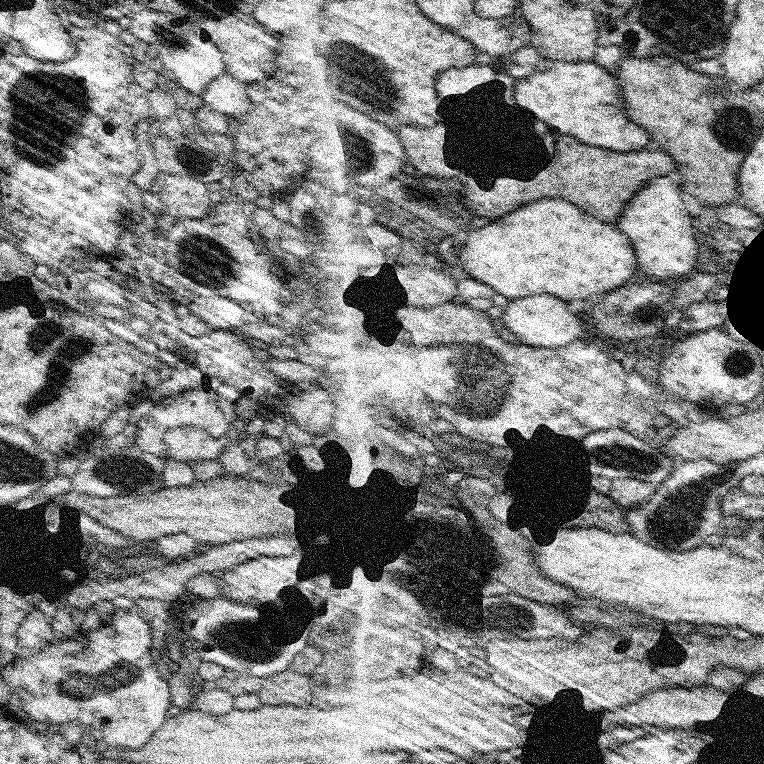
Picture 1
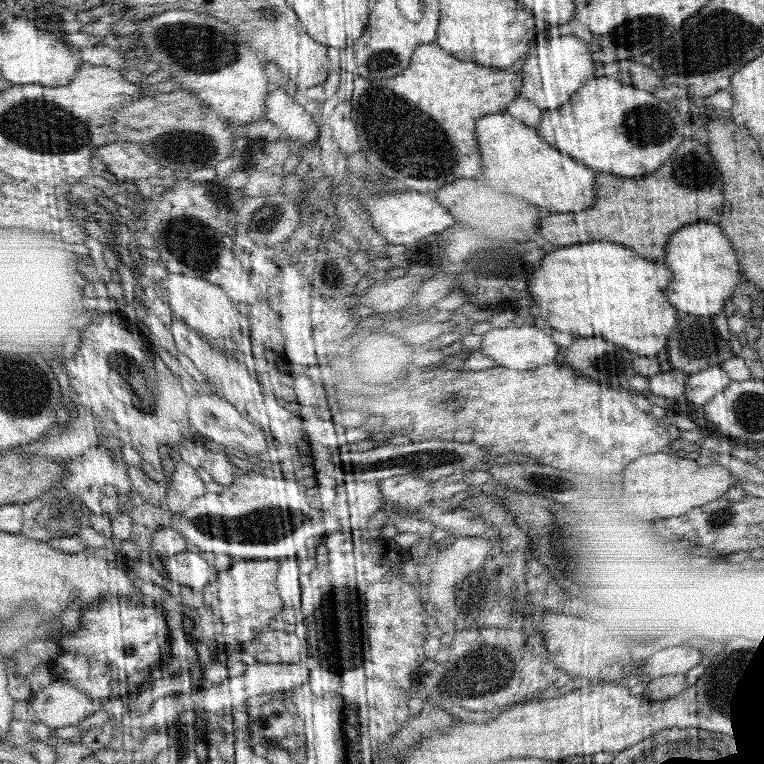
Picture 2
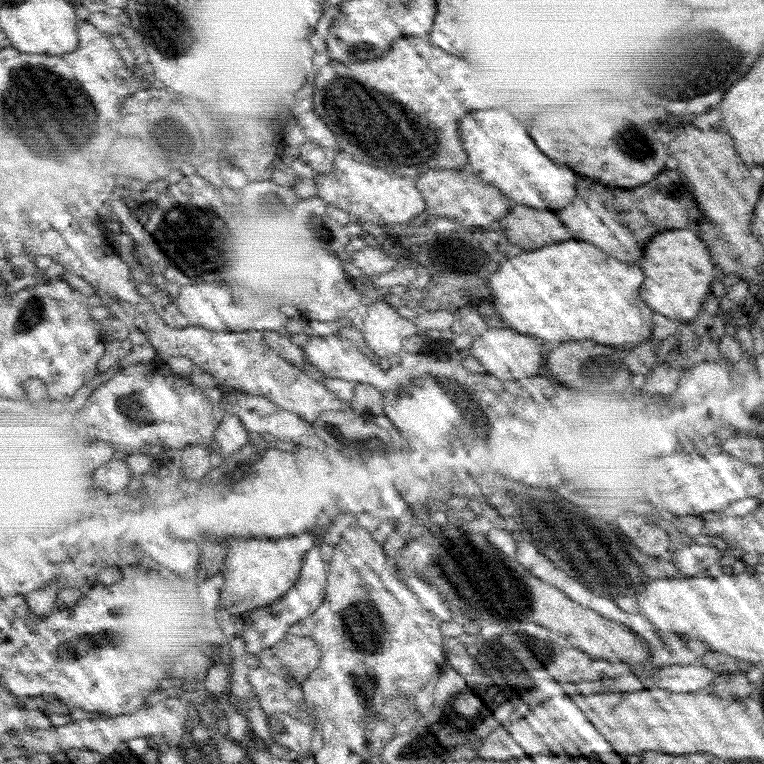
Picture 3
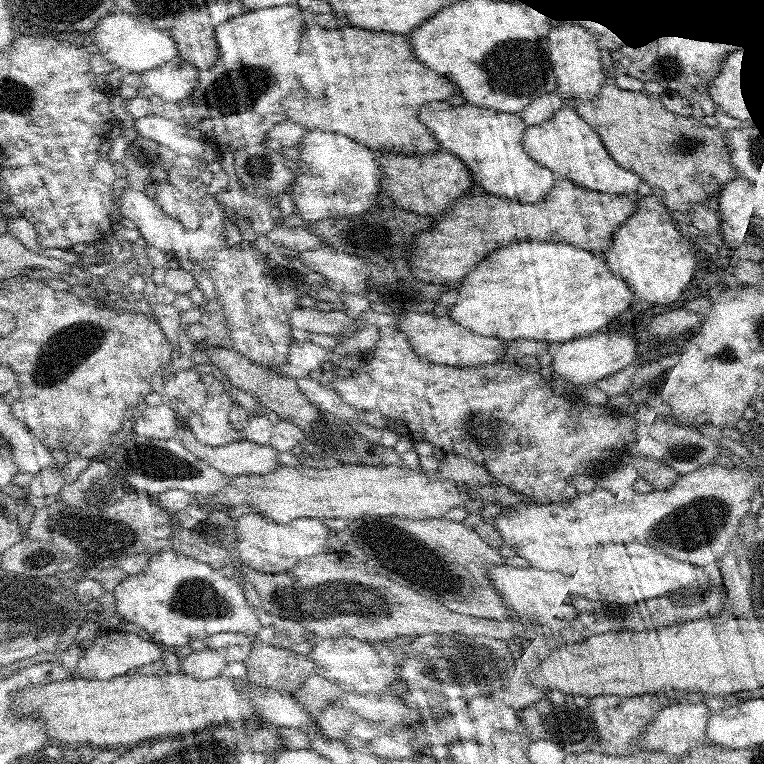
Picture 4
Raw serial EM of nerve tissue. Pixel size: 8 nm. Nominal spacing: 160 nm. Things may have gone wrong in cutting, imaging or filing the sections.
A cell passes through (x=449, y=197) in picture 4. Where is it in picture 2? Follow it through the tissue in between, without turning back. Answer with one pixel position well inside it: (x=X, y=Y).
(x=476, y=203)

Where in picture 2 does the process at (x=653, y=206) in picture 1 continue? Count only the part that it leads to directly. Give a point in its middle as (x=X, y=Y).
(x=704, y=267)

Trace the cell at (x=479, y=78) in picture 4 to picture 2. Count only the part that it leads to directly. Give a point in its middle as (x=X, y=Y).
(x=470, y=20)

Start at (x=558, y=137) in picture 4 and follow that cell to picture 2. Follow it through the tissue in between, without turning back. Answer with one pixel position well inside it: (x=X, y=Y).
(x=613, y=129)

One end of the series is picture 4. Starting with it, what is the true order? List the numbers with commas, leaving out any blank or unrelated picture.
4, 1, 3, 2

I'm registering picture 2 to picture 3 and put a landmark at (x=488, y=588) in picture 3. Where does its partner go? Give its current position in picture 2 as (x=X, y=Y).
(x=469, y=595)

